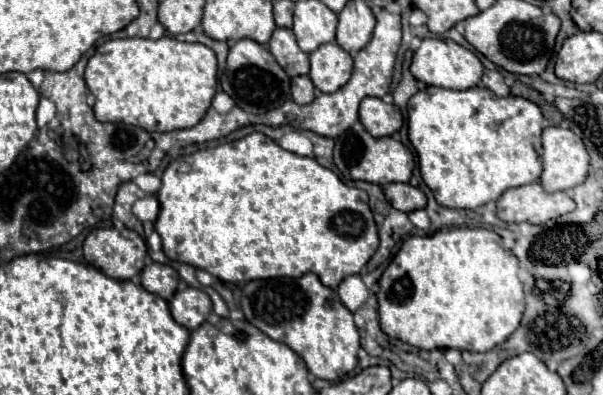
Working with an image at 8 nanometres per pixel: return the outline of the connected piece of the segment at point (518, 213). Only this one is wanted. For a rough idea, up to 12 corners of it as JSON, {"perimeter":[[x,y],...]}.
{"perimeter":[[538,182],[506,190],[498,218],[544,224],[576,208]]}

